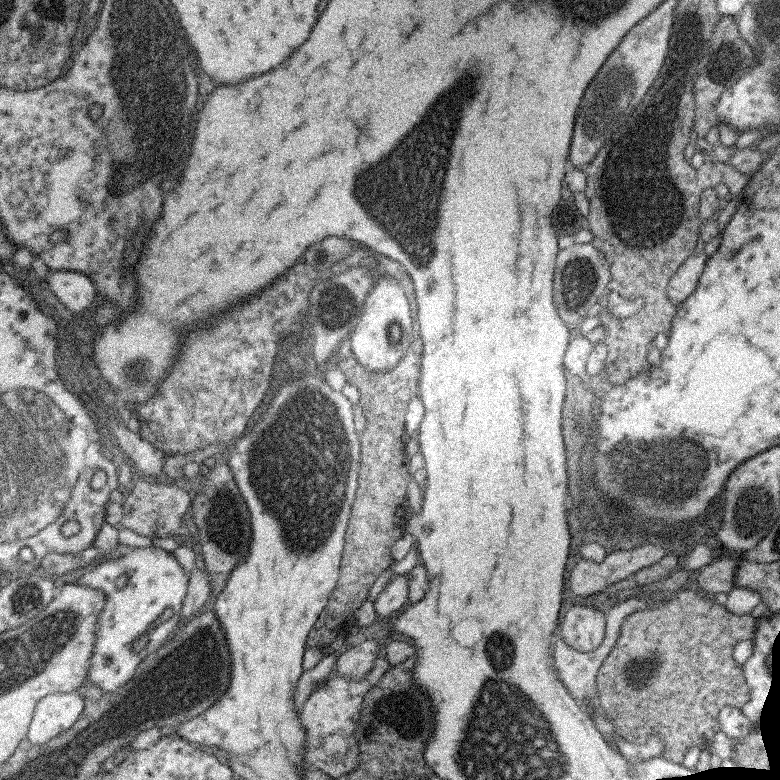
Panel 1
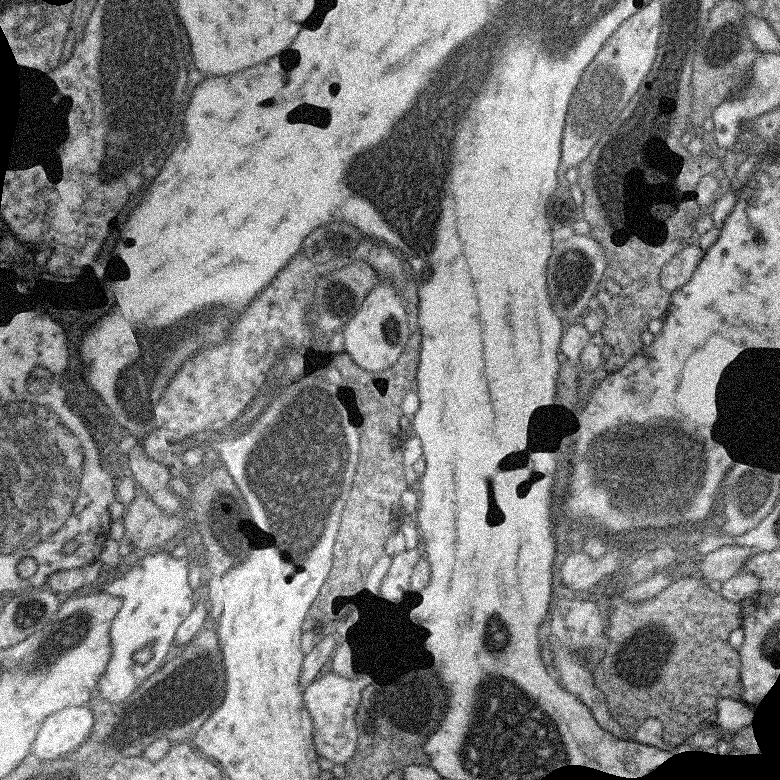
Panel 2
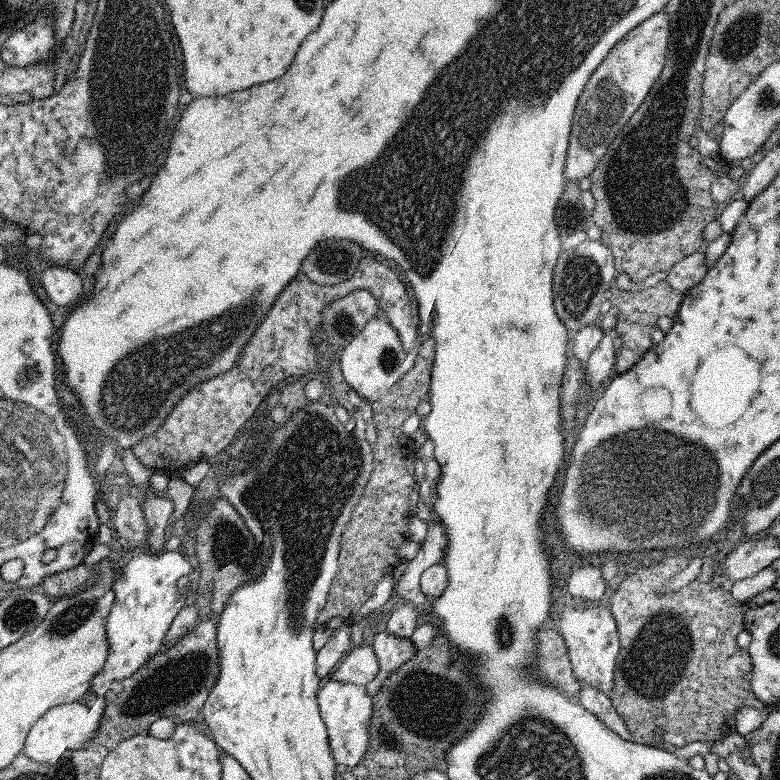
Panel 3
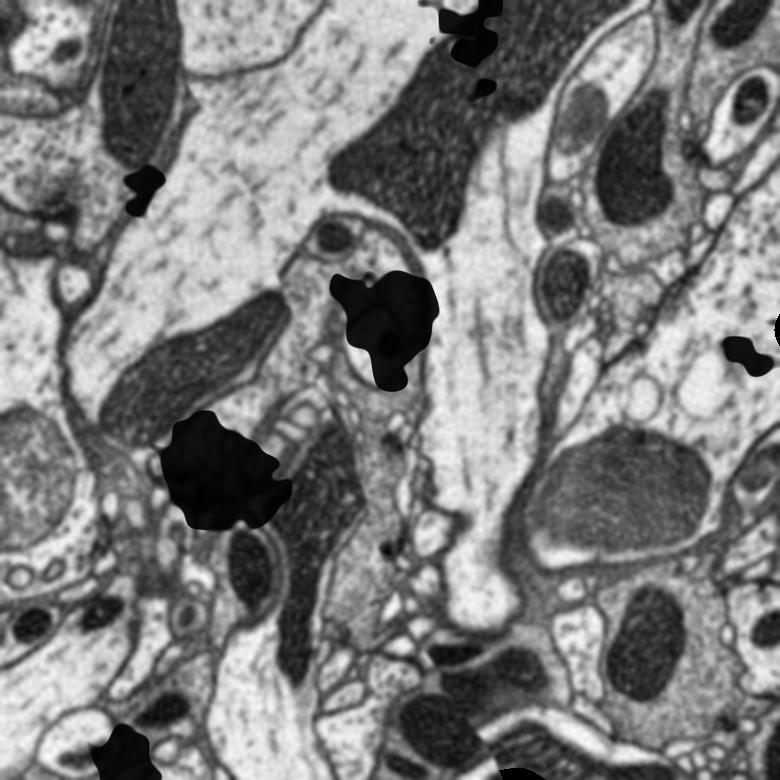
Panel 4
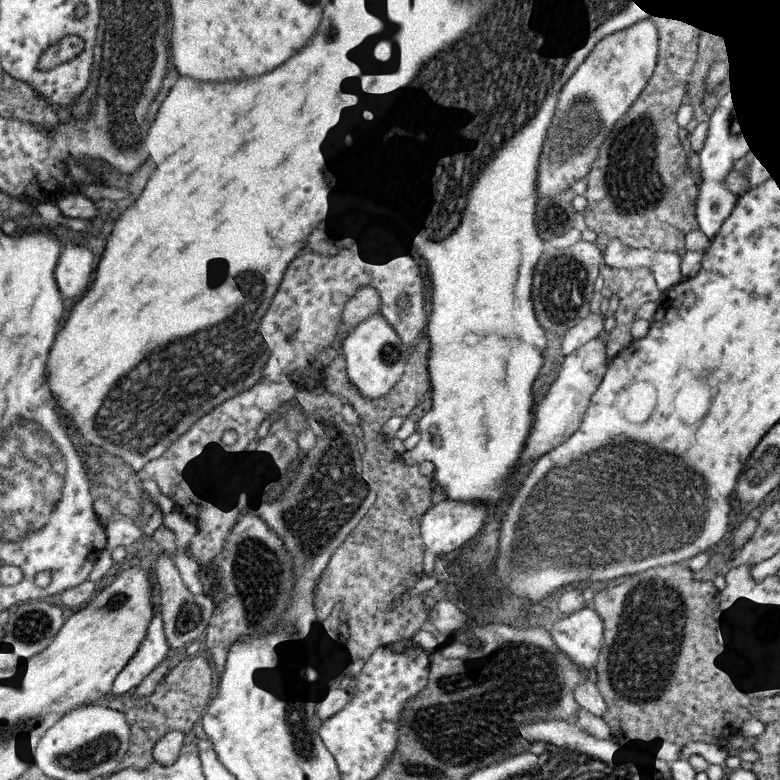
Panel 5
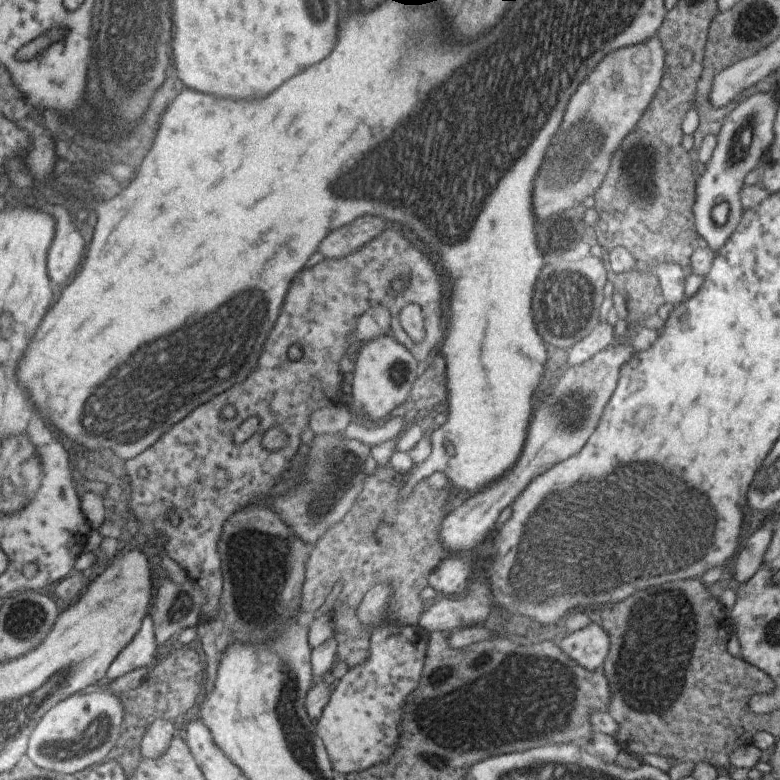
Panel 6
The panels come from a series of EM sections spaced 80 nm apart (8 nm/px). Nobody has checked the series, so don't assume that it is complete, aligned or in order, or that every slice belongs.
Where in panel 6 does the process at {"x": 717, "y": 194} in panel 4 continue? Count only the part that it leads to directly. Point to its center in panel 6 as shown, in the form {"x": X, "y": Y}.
{"x": 746, "y": 135}

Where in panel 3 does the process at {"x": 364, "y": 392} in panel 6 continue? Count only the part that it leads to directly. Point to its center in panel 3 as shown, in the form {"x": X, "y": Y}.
{"x": 372, "y": 364}

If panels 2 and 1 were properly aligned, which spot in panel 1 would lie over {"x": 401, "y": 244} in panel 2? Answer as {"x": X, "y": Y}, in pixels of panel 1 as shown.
{"x": 405, "y": 256}

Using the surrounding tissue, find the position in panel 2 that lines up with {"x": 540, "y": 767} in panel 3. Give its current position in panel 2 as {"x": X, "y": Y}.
{"x": 529, "y": 764}

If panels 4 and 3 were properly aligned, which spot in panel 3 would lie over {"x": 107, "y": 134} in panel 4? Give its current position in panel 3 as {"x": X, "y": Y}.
{"x": 93, "y": 129}

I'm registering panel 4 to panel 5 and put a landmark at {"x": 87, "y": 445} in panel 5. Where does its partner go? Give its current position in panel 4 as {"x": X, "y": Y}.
{"x": 87, "y": 447}

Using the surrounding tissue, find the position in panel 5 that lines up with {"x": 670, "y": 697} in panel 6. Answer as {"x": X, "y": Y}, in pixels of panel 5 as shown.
{"x": 663, "y": 685}

